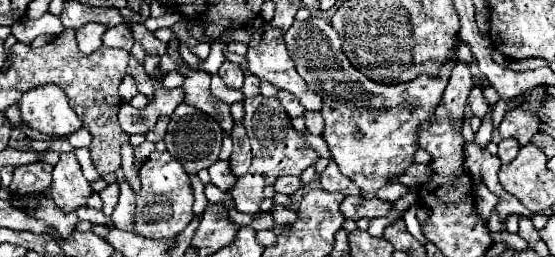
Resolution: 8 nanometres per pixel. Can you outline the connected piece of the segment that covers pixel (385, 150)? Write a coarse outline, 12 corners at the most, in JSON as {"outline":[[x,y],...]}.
{"outline":[[325,19],[283,39],[323,139],[365,199],[413,163],[457,61],[381,85]]}

